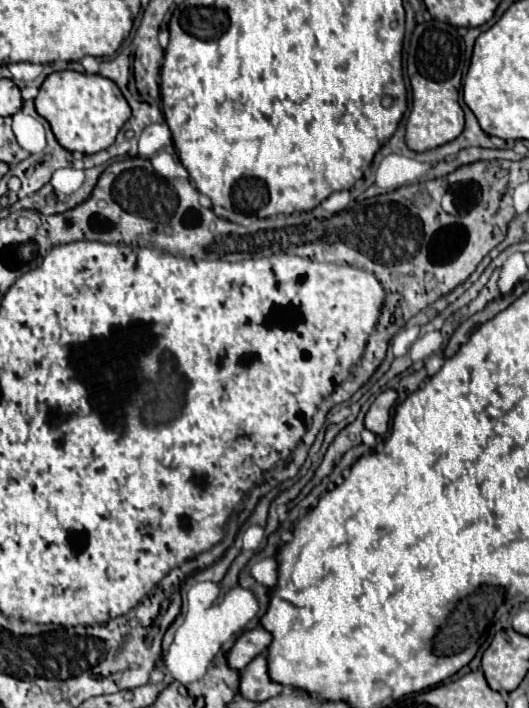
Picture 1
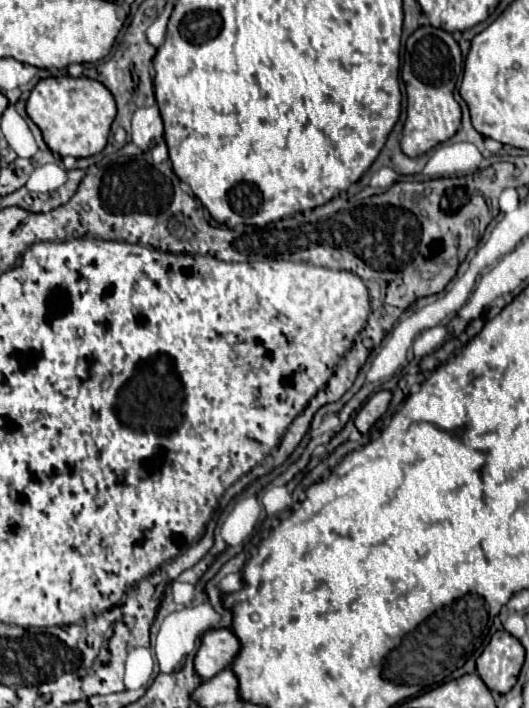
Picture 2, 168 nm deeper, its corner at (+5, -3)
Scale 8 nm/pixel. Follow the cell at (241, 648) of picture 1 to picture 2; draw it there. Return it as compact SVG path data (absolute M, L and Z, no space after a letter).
M229 629L207 631L201 639L201 649L195 657L195 671L203 679L215 677L219 671L229 667L239 655L241 643Z

